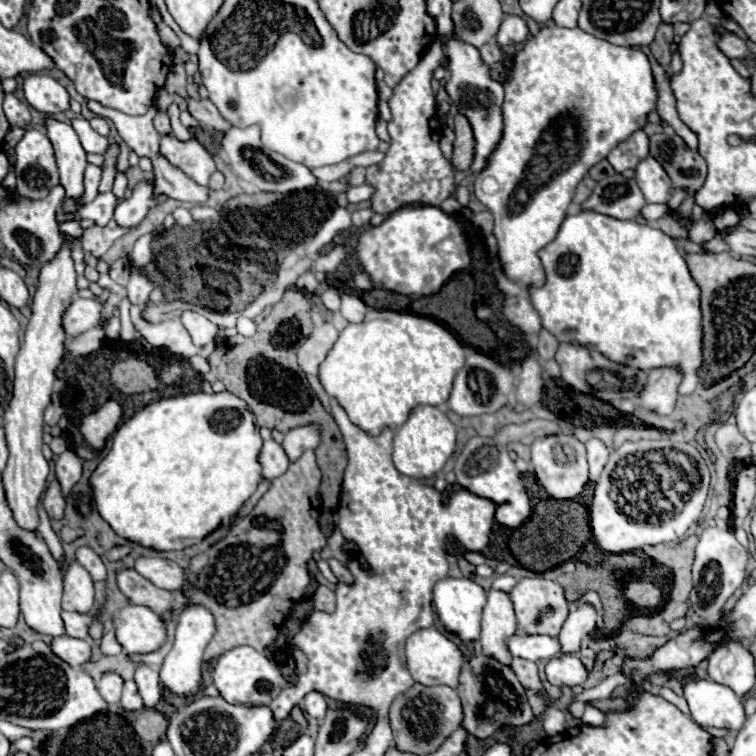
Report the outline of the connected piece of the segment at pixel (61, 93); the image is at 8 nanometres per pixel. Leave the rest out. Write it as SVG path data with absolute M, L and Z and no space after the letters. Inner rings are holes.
M30 74L22 82L26 102L42 114L70 110L70 96L62 84L46 74Z

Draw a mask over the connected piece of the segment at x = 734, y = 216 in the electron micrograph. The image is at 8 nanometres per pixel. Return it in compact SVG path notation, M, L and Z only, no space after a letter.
M726 208L726 210L722 210L722 212L716 216L714 226L716 226L718 232L724 232L724 230L730 230L730 228L738 228L740 220L742 220L742 214L740 214L738 210Z

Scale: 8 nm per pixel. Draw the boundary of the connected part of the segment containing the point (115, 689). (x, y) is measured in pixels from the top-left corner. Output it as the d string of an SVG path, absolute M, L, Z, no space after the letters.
M104 676L102 682L96 686L100 696L110 704L118 704L120 702L120 690L122 690L122 680L120 676Z

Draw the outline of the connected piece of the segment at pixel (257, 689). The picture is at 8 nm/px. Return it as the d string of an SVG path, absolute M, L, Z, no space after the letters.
M236 646L224 652L212 670L212 680L226 702L246 704L246 706L268 706L288 684L280 674L278 666L250 646Z

